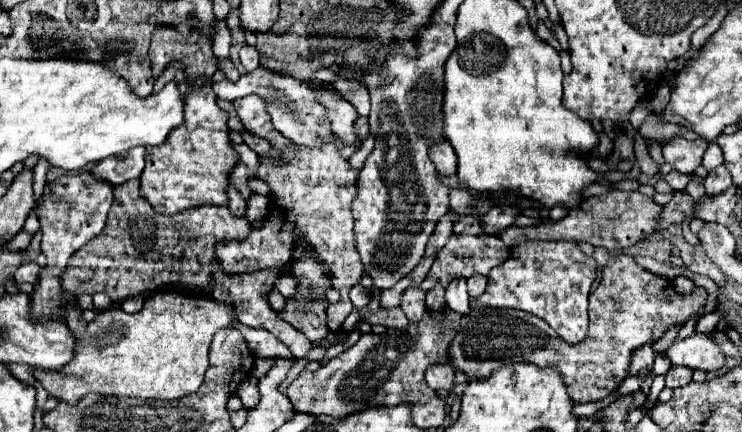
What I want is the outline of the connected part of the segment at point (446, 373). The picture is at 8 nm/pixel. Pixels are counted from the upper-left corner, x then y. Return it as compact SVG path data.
M435 364L431 368L427 368L425 372L425 380L433 390L445 388L445 390L453 390L455 388L455 380L453 380L455 372L453 368L449 368L449 364Z

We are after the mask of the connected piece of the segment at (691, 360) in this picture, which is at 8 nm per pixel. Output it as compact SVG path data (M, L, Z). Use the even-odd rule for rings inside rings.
M693 334L665 350L673 366L689 366L693 370L719 370L725 366L725 354L717 340L709 340L707 334Z

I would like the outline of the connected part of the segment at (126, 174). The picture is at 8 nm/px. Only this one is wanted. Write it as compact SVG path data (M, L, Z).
M131 148L125 158L109 156L109 160L101 160L91 172L99 180L107 180L113 186L123 184L131 178L139 178L145 166L145 148Z

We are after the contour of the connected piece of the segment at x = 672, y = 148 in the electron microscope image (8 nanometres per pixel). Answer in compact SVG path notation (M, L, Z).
M673 136L663 142L663 156L677 172L693 174L695 168L701 164L705 148L707 142L689 142L683 136Z

